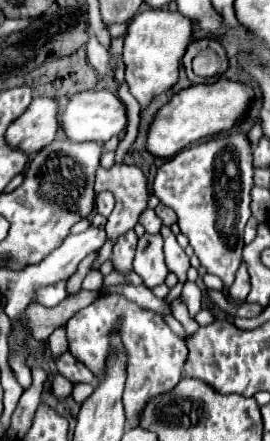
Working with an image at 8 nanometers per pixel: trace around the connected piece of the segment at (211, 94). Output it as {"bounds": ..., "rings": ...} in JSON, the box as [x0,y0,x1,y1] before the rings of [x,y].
{"bounds":[145,78,253,158],"rings":[[[219,78],[217,82],[211,84],[193,84],[189,88],[183,88],[155,114],[153,122],[149,124],[145,148],[153,156],[171,158],[179,150],[195,144],[201,138],[211,138],[231,130],[235,122],[243,118],[251,100],[253,100],[253,90],[249,86],[227,78]]]}

